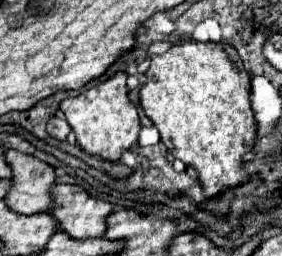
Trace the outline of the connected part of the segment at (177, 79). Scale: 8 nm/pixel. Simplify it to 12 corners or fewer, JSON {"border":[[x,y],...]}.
{"border":[[225,42],[153,56],[139,92],[205,198],[247,182],[251,76]]}

